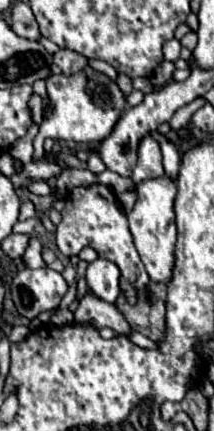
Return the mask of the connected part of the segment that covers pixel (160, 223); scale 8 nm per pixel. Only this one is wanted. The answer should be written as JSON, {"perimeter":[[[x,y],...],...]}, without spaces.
{"perimeter":[[[155,178],[137,184],[137,202],[135,208],[129,212],[129,228],[135,240],[135,248],[145,264],[145,270],[153,282],[167,284],[173,276],[175,264],[175,182],[171,178]]]}

